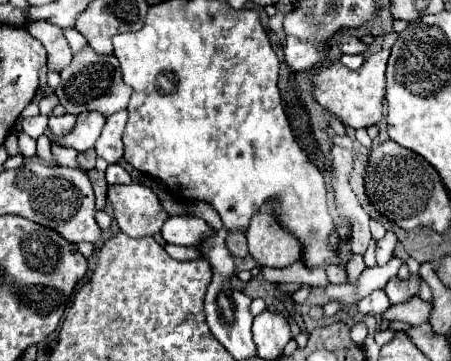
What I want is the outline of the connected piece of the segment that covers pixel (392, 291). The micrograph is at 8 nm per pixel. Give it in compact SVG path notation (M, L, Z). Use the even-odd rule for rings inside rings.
M411 274L408 280L393 277L385 286L385 292L391 304L403 304L413 300L419 294L419 276Z

